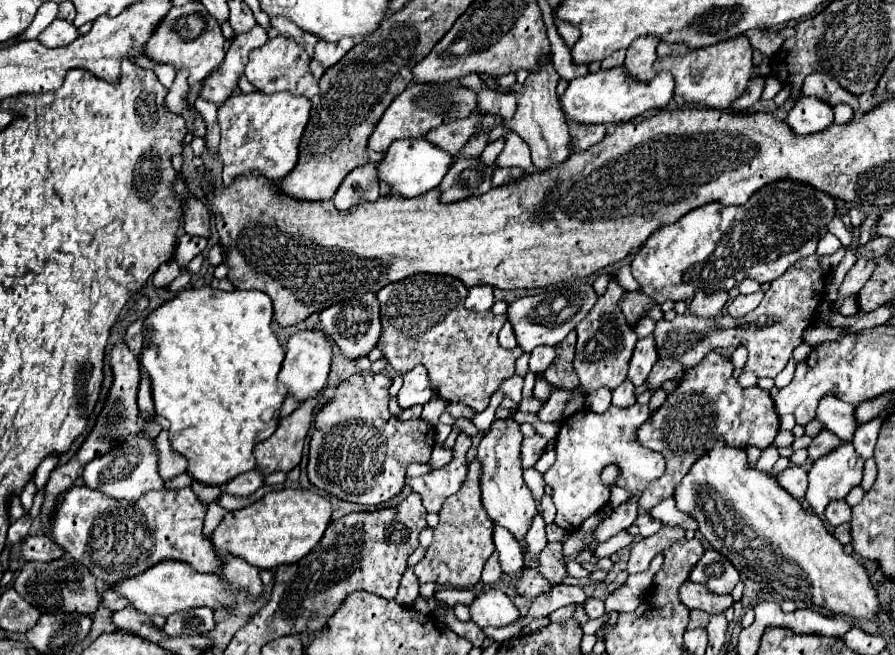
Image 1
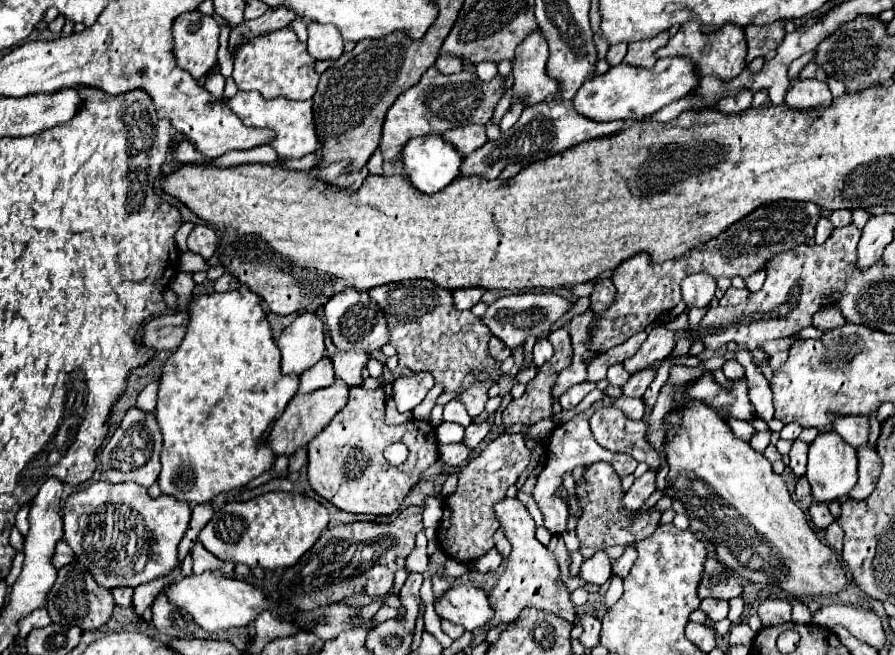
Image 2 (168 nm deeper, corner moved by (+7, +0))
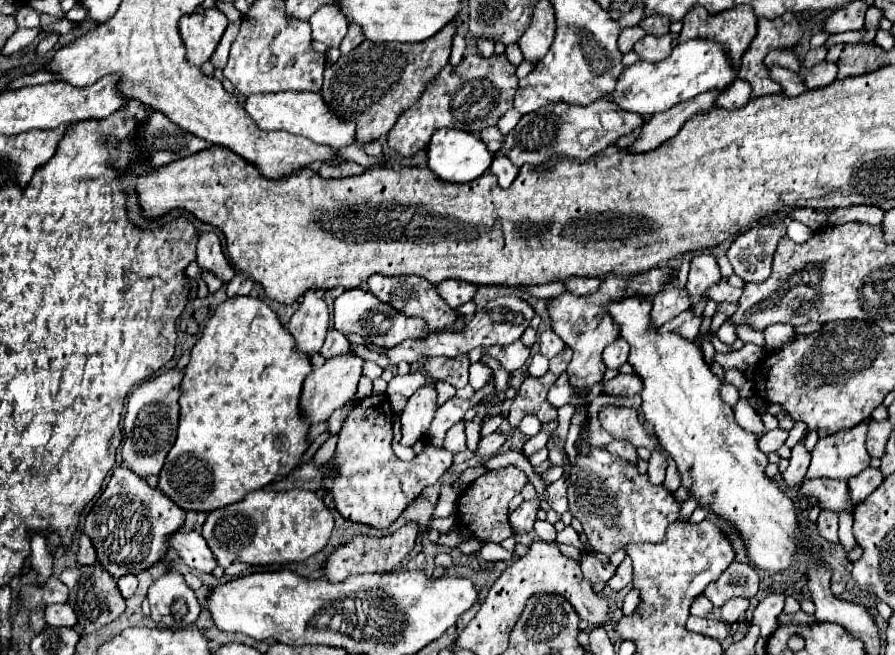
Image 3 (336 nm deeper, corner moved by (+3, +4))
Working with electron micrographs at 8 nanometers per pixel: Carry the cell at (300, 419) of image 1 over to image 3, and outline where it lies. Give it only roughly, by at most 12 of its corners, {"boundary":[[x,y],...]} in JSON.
{"boundary":[[363,359],[325,361],[303,383],[301,419],[327,421],[353,401]]}

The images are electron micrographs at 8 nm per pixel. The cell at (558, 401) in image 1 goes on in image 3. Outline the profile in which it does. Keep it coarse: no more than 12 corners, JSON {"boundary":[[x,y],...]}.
{"boundary":[[675,283],[653,299],[653,327],[659,329],[689,309],[691,299]]}

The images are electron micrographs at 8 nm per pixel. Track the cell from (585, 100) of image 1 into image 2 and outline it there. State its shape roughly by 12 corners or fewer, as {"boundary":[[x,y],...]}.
{"boundary":[[687,59],[611,67],[575,95],[595,121],[643,119],[693,91]]}

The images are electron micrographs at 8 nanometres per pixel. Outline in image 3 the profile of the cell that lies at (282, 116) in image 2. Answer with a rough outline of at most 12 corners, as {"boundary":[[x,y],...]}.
{"boundary":[[319,93],[253,95],[245,111],[333,149],[355,141]]}

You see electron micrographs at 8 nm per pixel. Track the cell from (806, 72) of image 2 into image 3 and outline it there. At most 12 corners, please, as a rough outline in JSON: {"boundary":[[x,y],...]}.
{"boundary":[[809,49],[803,59],[805,69],[825,61],[827,49]]}

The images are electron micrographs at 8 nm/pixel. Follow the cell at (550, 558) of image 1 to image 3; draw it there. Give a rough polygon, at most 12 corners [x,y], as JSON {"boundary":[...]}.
{"boundary":[[581,551],[581,571],[589,583],[607,583],[615,567]]}

